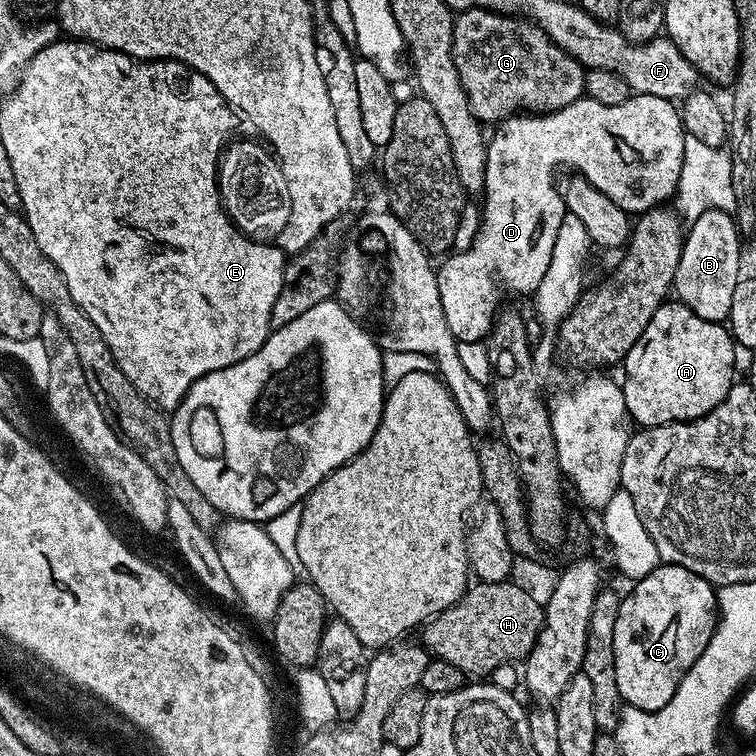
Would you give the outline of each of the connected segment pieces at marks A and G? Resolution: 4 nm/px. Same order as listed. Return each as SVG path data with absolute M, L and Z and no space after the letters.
M679 302L662 303L622 361L629 417L637 420L640 428L653 428L710 414L732 390L736 345L723 323L698 318L694 310Z
M467 8L466 11L459 13L452 21L452 57L454 58L454 66L458 70L458 78L462 80L462 90L466 90L468 109L474 113L477 120L483 122L485 125L492 123L492 125L495 125L501 120L507 120L509 116L519 113L521 110L528 114L557 112L566 106L570 106L570 102L574 102L584 96L584 73L586 71L584 65L576 61L570 54L566 54L566 50L559 48L559 46L541 30L539 24L533 24L532 21L519 16L502 12L492 12L489 8Z

